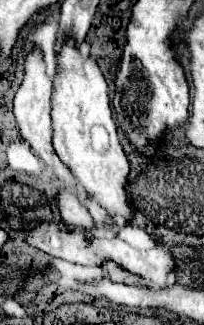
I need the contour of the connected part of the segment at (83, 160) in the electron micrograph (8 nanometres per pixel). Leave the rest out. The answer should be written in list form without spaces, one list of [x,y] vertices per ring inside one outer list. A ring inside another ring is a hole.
[[[66,37],[62,49],[56,55],[52,79],[52,145],[58,157],[74,173],[80,187],[88,191],[108,215],[130,219],[132,209],[126,201],[126,179],[130,167],[116,133],[116,123],[112,119],[108,83],[98,63],[92,57],[82,57],[74,41]]]

